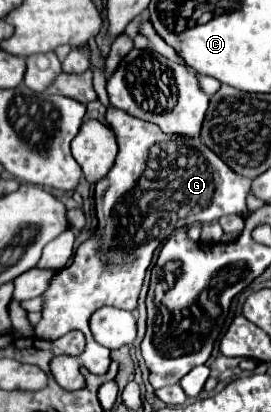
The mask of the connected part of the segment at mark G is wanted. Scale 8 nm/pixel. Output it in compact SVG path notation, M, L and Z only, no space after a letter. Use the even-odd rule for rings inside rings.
M115 107L107 109L105 119L117 135L119 153L109 175L95 185L96 236L77 247L71 265L55 271L55 277L43 293L43 317L35 325L35 335L45 341L59 339L73 329L85 333L86 346L81 355L57 355L49 363L55 381L69 391L83 387L83 375L79 373L81 365L95 375L107 372L110 350L95 343L89 317L103 305L129 311L137 307L139 291L155 249L165 241L165 227L211 223L231 213L245 217L247 197L251 193L251 179L235 175L235 171L231 171L199 137L167 135L157 125ZM117 267L123 267L123 271L107 271Z

